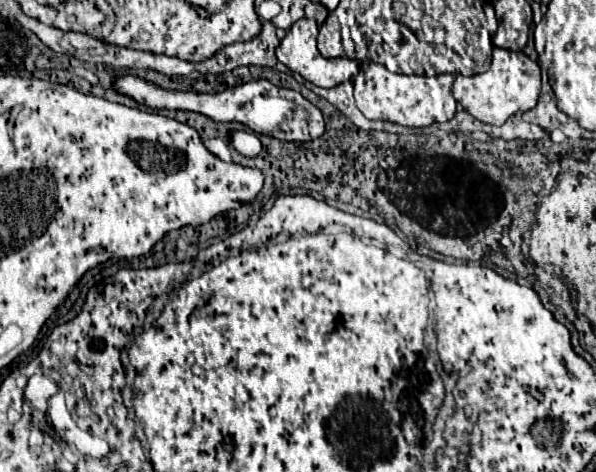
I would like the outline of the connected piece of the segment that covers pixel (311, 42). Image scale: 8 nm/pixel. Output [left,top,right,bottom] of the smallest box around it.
[277,19,359,87]

